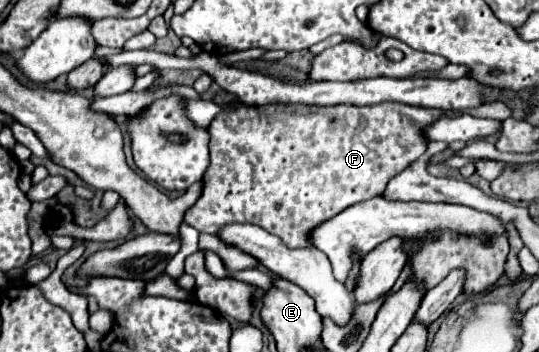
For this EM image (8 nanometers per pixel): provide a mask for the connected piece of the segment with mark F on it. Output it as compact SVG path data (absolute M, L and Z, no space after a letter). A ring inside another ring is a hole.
M218 91L212 99L216 105L228 105L228 111L222 111L214 117L214 121L208 127L210 133L210 167L206 169L204 177L202 177L202 195L200 199L186 211L184 221L192 227L196 227L200 233L216 233L220 231L220 227L224 227L226 223L254 223L258 227L262 227L264 231L270 231L272 235L278 235L288 247L310 247L310 243L306 243L306 231L310 231L310 227L318 227L318 223L330 219L332 215L342 213L344 209L348 209L354 203L360 201L368 201L376 195L380 195L386 189L386 183L398 175L398 171L404 171L410 163L414 163L418 157L422 157L426 153L426 145L428 139L424 135L426 127L432 125L436 119L440 119L442 115L446 117L458 117L458 115L472 115L472 117L486 117L486 119L498 119L504 121L510 117L510 109L502 103L488 103L488 105L480 105L474 109L428 109L428 107L416 107L416 105L404 105L404 103L392 103L392 101L384 101L384 103L376 103L376 105L348 105L348 103L338 103L338 105L330 105L330 107L320 107L320 105L300 105L300 103L290 103L290 105L282 105L282 103L268 103L268 105L246 105L240 103L234 95L226 93L226 91Z

